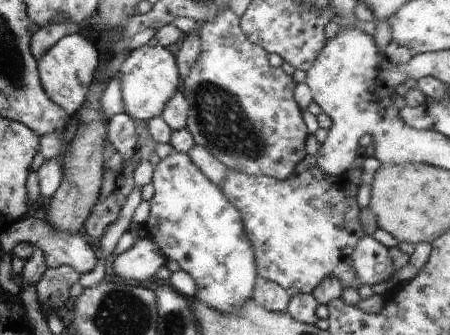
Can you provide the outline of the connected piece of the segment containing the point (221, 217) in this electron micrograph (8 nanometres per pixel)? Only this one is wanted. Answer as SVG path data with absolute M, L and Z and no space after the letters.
M177 152L168 155L154 166L154 196L148 220L143 225L144 234L152 240L161 251L166 261L176 261L180 267L192 275L196 282L194 298L198 302L220 313L236 314L241 307L253 297L258 283L253 245L246 235L243 219L239 209L226 199L220 187L212 183L185 153Z

